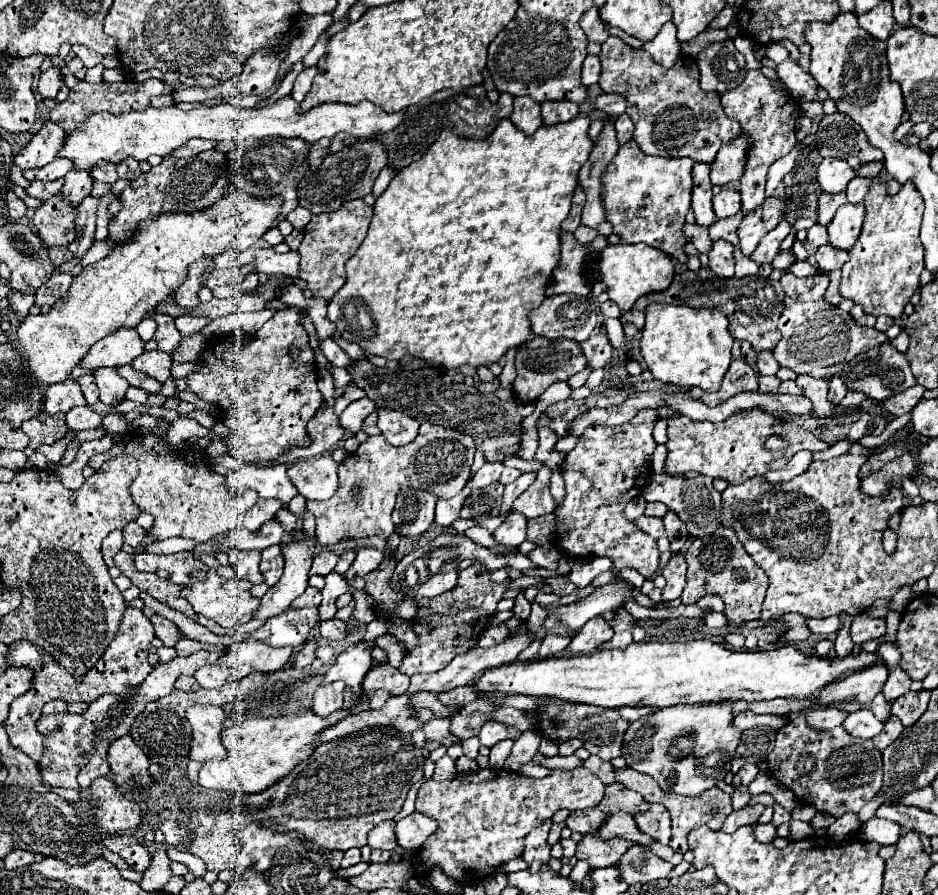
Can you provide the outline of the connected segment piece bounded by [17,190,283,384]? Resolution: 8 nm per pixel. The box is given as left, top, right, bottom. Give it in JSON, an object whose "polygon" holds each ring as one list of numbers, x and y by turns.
{"polygon":[[233,190,225,194,219,202,211,204,201,212,191,212,191,214,165,212,165,214,157,214,155,218,147,218,145,222,139,222,137,232,133,236,129,236,125,242,115,246,103,260,83,268,83,272,73,278,67,294,53,304,51,312,37,316,29,314,23,320,23,324,17,330,17,342,23,354,29,358,33,376,43,384,55,384,67,380,71,370,79,366,79,362,85,358,85,354,95,342,121,328,135,328,149,314,151,308,173,296,173,292,187,278,189,266,193,262,197,262,199,258,217,256,229,248,247,250,253,242,257,242,277,220,281,212,281,204,283,204,281,198,257,198,247,194,245,190]]}

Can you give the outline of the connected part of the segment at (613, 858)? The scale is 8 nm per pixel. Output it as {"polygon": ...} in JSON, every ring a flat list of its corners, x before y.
{"polygon":[[587,834,577,844,577,854,575,856,579,860,587,860,589,866,595,870,595,868,613,866,627,852,629,846,633,846,633,842,629,842,629,840,621,840,621,838,603,840,599,836]]}

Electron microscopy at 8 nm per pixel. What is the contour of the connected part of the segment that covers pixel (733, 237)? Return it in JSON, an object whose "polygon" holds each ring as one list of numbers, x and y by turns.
{"polygon":[[735,214,727,220,717,220,715,226,709,226,709,234,713,240,727,240,731,242,733,246,739,246,739,238,737,238,737,228,743,220,743,214]]}

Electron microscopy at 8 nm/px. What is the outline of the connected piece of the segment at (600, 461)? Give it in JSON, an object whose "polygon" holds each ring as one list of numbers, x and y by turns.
{"polygon":[[646,408,639,410,639,414,623,426,589,426,581,436,573,452,567,454,561,470,565,478,565,498,559,506,555,506,555,544,571,558,585,558,585,556,603,556,613,558,613,564,617,570,621,568,633,568,641,572,645,578,653,578,659,570,659,556,657,542,641,532,635,522,629,522,623,514,627,502,639,496,643,484,641,480,647,480,651,476,651,454,657,446,653,440,653,426,659,420,656,409]]}

